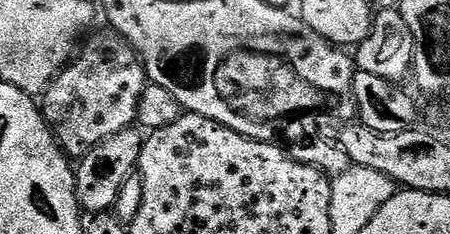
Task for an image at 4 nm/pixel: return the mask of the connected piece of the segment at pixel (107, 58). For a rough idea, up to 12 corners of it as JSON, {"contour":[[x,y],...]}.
{"contour":[[122,36],[84,43],[41,96],[71,158],[139,118],[147,67]]}

